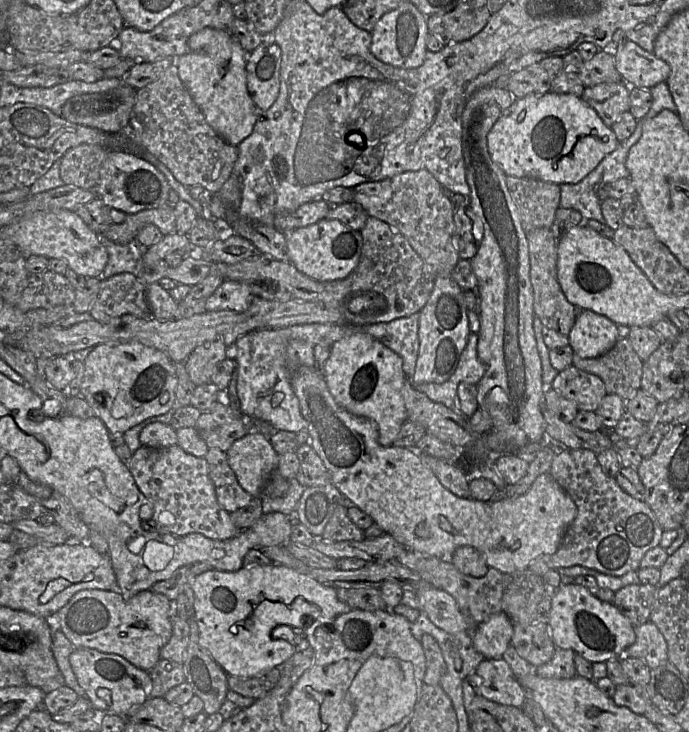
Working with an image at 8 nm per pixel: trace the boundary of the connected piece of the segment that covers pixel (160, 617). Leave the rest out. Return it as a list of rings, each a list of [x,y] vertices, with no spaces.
[[[85,589],[73,595],[52,621],[75,648],[118,654],[137,668],[150,671],[161,659],[160,650],[172,636],[171,618],[174,615],[175,603],[151,590],[141,591],[125,601],[114,591]]]

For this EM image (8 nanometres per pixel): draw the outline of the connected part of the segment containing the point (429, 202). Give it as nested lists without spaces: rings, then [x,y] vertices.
[[[427,170],[407,171],[377,182],[366,182],[353,188],[352,203],[363,208],[369,216],[386,222],[407,239],[414,251],[429,264],[435,276],[451,276],[460,257],[455,245],[454,206],[444,195],[442,185]]]

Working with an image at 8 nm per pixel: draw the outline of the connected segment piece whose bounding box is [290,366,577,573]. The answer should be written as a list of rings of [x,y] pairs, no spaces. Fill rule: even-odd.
[[[299,367],[295,372],[291,374],[290,382],[292,389],[299,400],[301,414],[307,422],[307,430],[311,438],[311,446],[319,455],[324,465],[328,469],[331,475],[332,483],[345,496],[345,498],[349,502],[349,505],[355,505],[359,507],[362,511],[367,513],[369,516],[371,516],[374,523],[376,523],[385,533],[390,534],[397,542],[405,546],[407,549],[439,558],[440,560],[445,562],[450,562],[452,555],[457,548],[461,546],[471,546],[482,553],[489,567],[496,568],[502,573],[513,573],[516,571],[527,569],[531,561],[542,555],[554,554],[560,547],[566,530],[577,515],[577,507],[571,497],[551,477],[550,473],[543,473],[539,475],[535,479],[529,490],[516,498],[507,498],[503,500],[483,502],[471,498],[458,497],[447,488],[445,488],[441,484],[439,479],[434,475],[434,473],[426,465],[423,464],[419,457],[419,452],[415,448],[404,448],[394,445],[380,445],[378,441],[379,433],[375,422],[365,417],[356,416],[339,406],[327,387],[323,373],[316,367]],[[421,522],[425,523],[430,529],[431,534],[427,539],[420,538],[416,534],[416,527]]]

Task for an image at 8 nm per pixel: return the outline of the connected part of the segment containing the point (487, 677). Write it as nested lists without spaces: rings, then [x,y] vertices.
[[[485,658],[476,668],[476,674],[479,677],[478,695],[503,705],[523,706],[525,689],[504,659]]]

